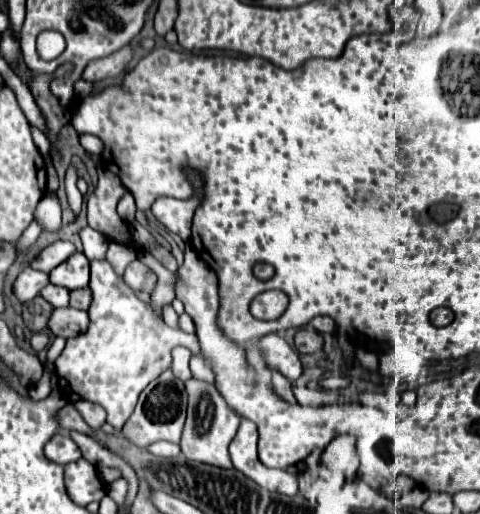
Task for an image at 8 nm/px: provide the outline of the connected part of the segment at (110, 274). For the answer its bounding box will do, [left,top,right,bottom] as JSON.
[55,260,199,432]

